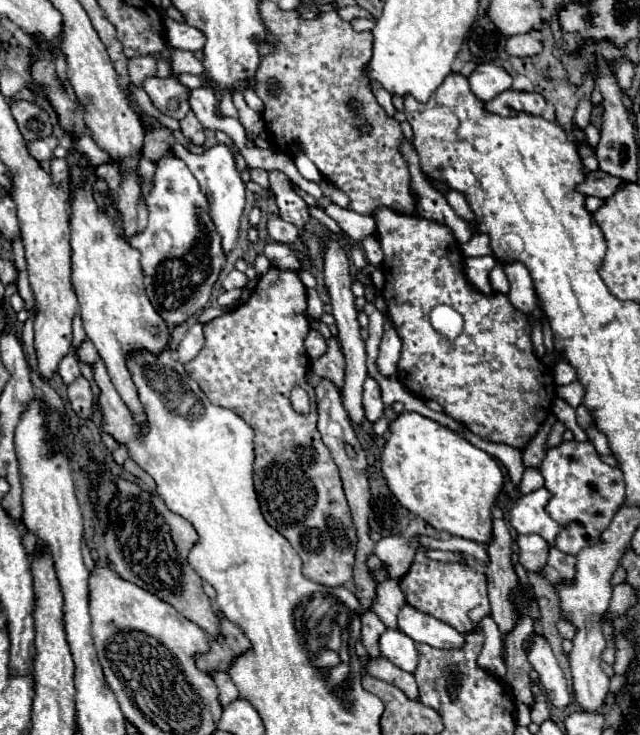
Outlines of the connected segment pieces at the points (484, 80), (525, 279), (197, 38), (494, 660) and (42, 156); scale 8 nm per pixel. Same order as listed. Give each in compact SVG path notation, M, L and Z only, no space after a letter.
M481 63L469 75L469 85L479 99L491 101L495 95L513 89L513 77L495 63Z
M507 263L507 265L503 265L503 269L511 283L509 301L513 303L513 307L517 307L517 311L521 311L527 317L541 319L543 311L539 311L539 307L537 307L533 279L531 279L527 267L523 263Z
M163 17L163 23L171 47L187 51L199 51L201 47L205 47L205 35L201 35L201 31L197 31L195 27L189 27L187 23L177 23L169 17Z
M485 617L483 621L483 637L485 637L485 643L477 657L477 665L483 671L491 673L493 677L505 679L505 661L501 657L501 633L491 617Z
M55 135L27 143L31 155L33 155L37 161L51 161L51 159L53 159L53 149L55 149L57 145L59 145L59 137L55 137Z

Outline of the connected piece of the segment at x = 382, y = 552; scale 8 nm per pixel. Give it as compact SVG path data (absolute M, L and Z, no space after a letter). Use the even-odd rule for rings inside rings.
M385 537L375 545L375 555L393 567L393 579L399 581L413 561L415 551L419 551L419 543L407 537Z

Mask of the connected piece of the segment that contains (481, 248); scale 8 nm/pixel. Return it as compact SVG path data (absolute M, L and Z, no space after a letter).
M483 233L473 235L465 245L461 245L463 255L465 257L477 257L477 255L489 255L491 247L489 247L489 237Z

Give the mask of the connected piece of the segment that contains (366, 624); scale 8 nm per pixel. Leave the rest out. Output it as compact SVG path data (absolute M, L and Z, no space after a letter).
M365 611L361 615L361 623L363 623L363 629L361 629L361 643L367 647L367 653L369 657L381 657L381 651L379 651L379 637L381 633L387 629L383 625L383 621L373 613L373 611Z

